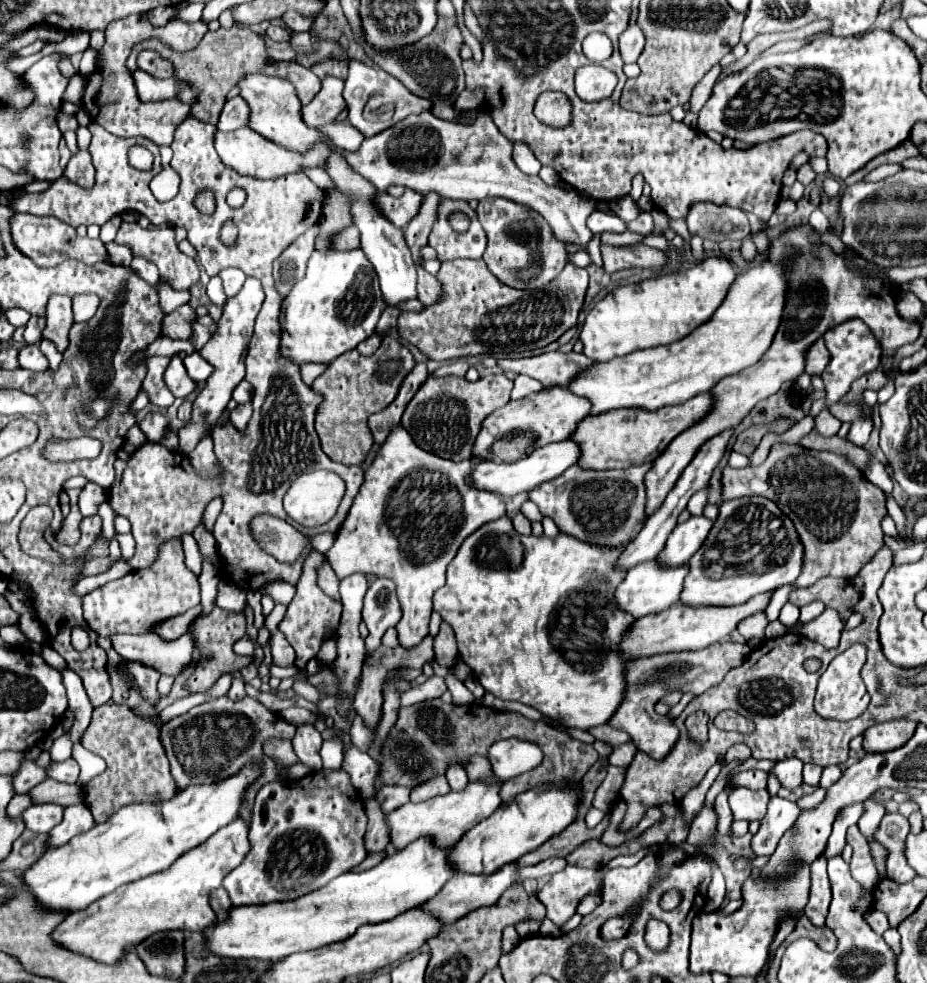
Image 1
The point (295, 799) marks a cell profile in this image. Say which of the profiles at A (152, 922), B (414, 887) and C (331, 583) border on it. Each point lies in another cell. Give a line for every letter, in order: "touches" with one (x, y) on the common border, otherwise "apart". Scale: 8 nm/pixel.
A: touches (243, 859)
B: touches (294, 898)
C: apart

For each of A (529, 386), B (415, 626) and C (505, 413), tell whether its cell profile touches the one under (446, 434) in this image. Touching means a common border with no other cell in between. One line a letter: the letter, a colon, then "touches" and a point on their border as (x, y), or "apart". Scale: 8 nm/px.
A: touches (512, 388)
B: touches (428, 450)
C: touches (482, 422)

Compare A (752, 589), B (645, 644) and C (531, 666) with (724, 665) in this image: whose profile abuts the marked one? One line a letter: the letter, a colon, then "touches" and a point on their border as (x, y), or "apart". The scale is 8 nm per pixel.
A: apart
B: touches (681, 650)
C: touches (625, 690)

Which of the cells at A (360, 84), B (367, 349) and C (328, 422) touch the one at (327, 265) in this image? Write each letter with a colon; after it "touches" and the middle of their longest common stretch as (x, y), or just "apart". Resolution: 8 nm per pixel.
A: apart
B: touches (365, 339)
C: touches (341, 354)

